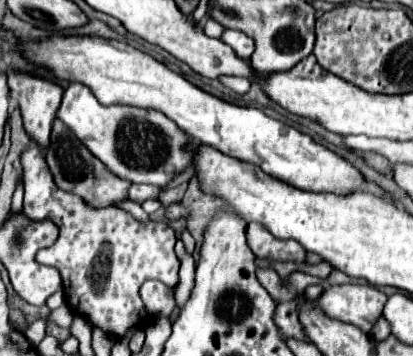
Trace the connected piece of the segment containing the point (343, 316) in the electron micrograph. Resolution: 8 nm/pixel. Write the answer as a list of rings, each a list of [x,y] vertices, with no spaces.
[[[332,285],[314,301],[330,319],[352,323],[364,333],[370,333],[374,321],[382,315],[386,295],[372,285]]]

